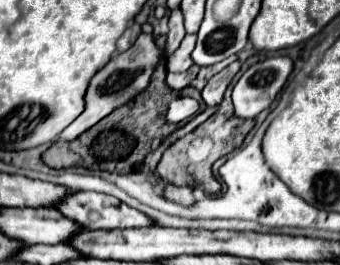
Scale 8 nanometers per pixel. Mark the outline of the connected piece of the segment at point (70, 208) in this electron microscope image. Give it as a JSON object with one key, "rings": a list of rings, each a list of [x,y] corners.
{"rings":[[[77,191],[77,195],[69,195],[69,199],[65,199],[65,203],[61,203],[61,207],[51,207],[55,211],[61,211],[61,215],[69,217],[69,219],[77,219],[77,223],[81,223],[81,227],[85,229],[115,229],[115,227],[149,227],[153,225],[151,219],[147,215],[143,215],[137,209],[127,207],[125,203],[121,203],[119,199],[111,197],[111,195],[103,195],[103,193],[95,193],[95,191]]]}

